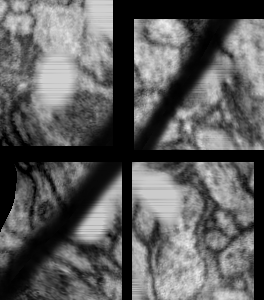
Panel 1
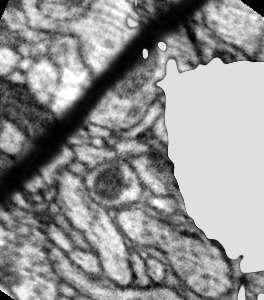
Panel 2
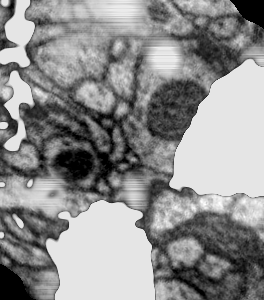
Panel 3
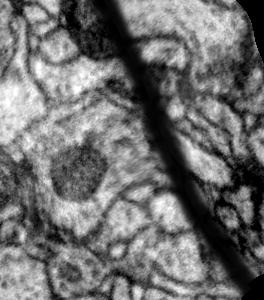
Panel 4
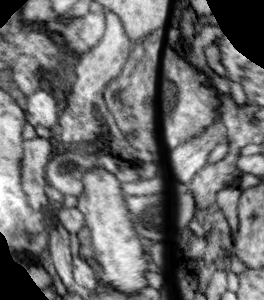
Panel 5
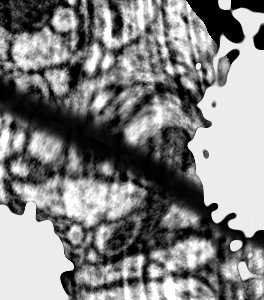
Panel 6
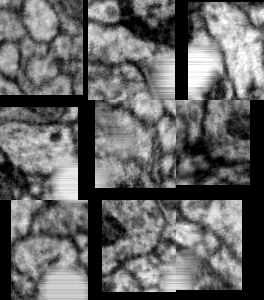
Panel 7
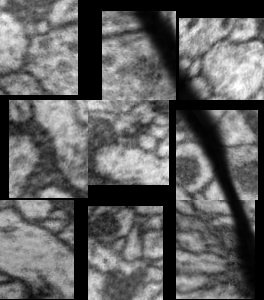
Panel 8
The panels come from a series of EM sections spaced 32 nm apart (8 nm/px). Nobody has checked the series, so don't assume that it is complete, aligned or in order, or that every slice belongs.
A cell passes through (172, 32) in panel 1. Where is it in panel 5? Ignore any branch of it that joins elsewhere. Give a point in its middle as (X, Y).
(83, 33)

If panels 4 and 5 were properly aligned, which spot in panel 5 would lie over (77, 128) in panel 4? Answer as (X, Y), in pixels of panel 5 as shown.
(143, 85)

